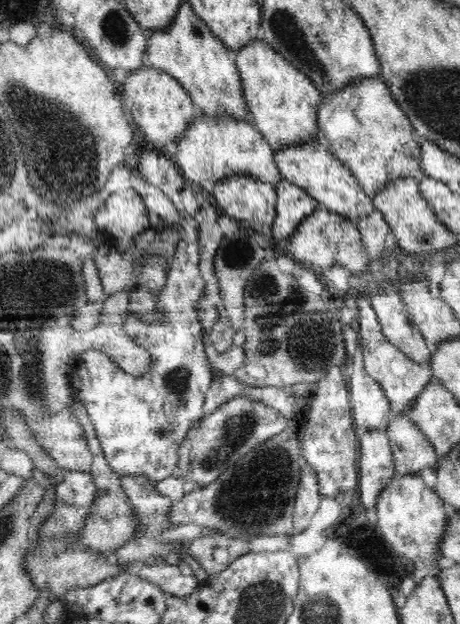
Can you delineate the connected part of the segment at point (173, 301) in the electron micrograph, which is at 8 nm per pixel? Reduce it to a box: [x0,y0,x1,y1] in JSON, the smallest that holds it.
[71,213,215,485]

